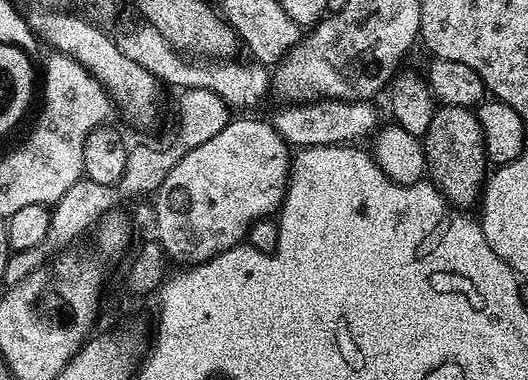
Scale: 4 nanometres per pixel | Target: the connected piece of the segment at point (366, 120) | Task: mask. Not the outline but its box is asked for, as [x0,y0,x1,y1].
[273,98,380,148]

